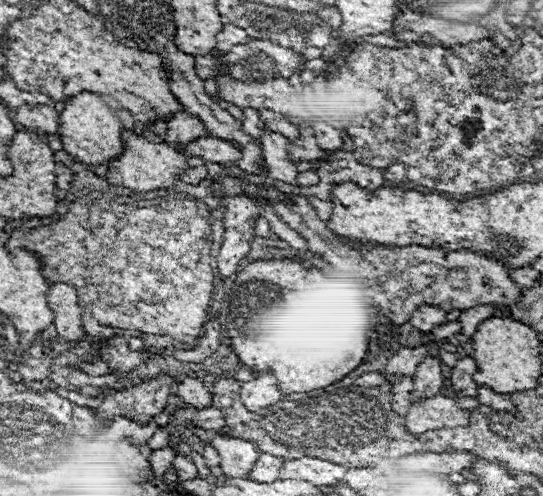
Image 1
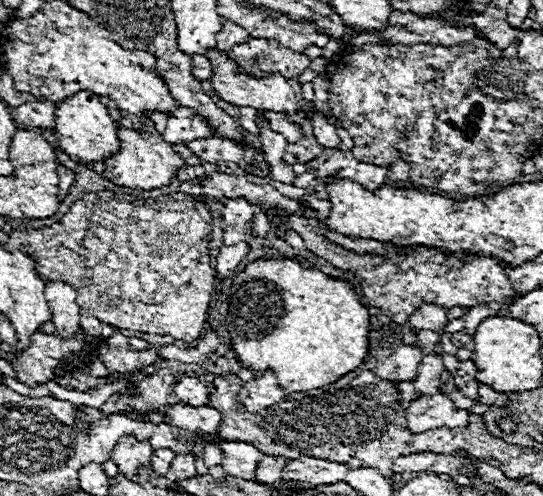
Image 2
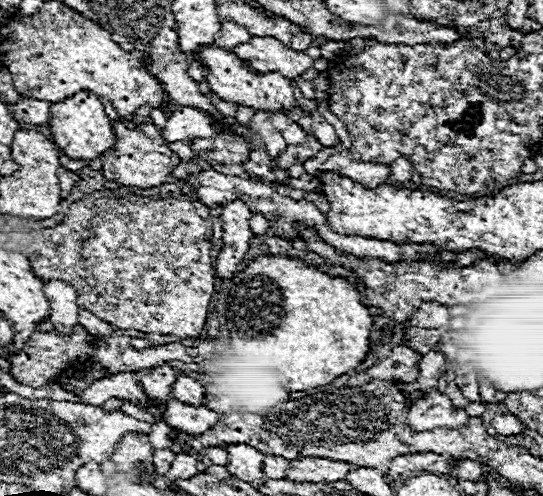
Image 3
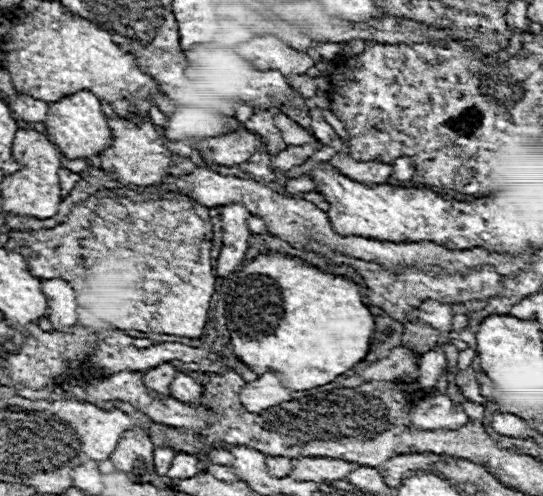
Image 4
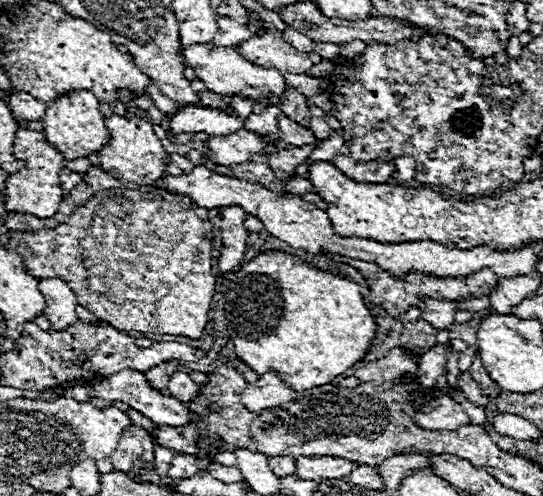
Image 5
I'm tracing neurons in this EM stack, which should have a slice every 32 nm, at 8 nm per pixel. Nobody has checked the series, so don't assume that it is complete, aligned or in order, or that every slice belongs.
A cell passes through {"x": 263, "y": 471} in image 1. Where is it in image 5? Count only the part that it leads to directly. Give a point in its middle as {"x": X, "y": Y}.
{"x": 283, "y": 465}

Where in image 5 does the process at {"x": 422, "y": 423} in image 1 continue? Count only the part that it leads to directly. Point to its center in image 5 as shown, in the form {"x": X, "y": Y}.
{"x": 444, "y": 414}

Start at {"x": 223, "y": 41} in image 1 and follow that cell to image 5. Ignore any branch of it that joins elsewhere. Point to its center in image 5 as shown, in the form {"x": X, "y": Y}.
{"x": 231, "y": 32}

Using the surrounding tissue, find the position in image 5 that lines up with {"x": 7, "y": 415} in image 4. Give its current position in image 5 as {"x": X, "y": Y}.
{"x": 7, "y": 415}

